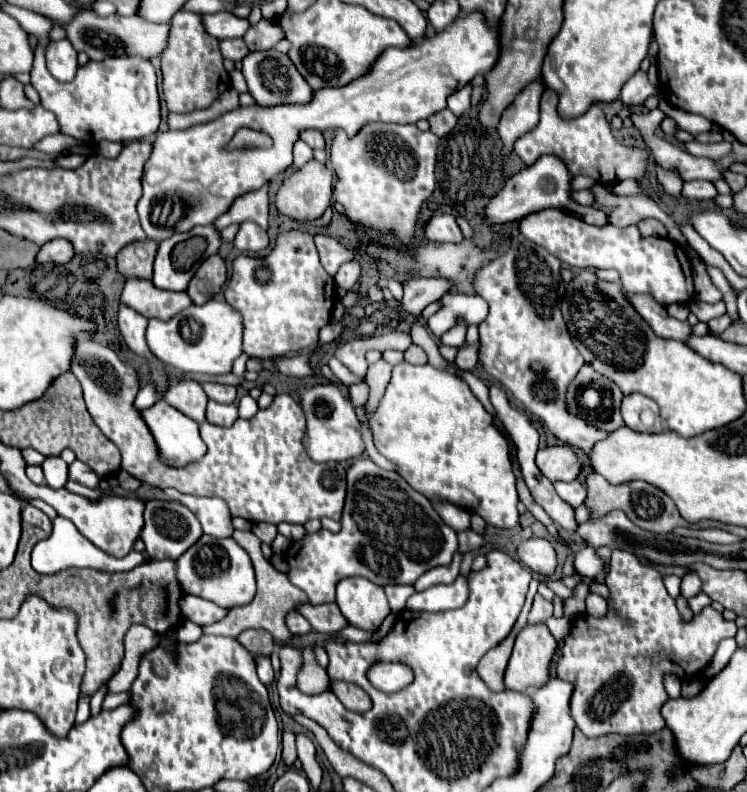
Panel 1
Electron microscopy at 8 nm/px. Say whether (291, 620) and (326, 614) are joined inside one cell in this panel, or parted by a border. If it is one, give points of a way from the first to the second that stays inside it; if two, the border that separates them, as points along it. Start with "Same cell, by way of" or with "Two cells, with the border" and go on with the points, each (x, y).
Two cells, with the border (296, 610), (310, 622), (310, 625), (312, 625), (313, 630)

